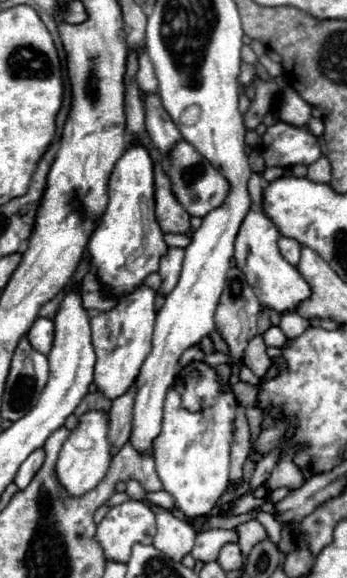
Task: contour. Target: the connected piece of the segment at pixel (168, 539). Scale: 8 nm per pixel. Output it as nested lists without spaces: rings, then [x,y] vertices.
[[[155,505],[151,511],[157,519],[157,535],[153,539],[153,547],[165,553],[169,559],[181,561],[193,549],[197,531],[189,521],[183,521],[159,505]]]

